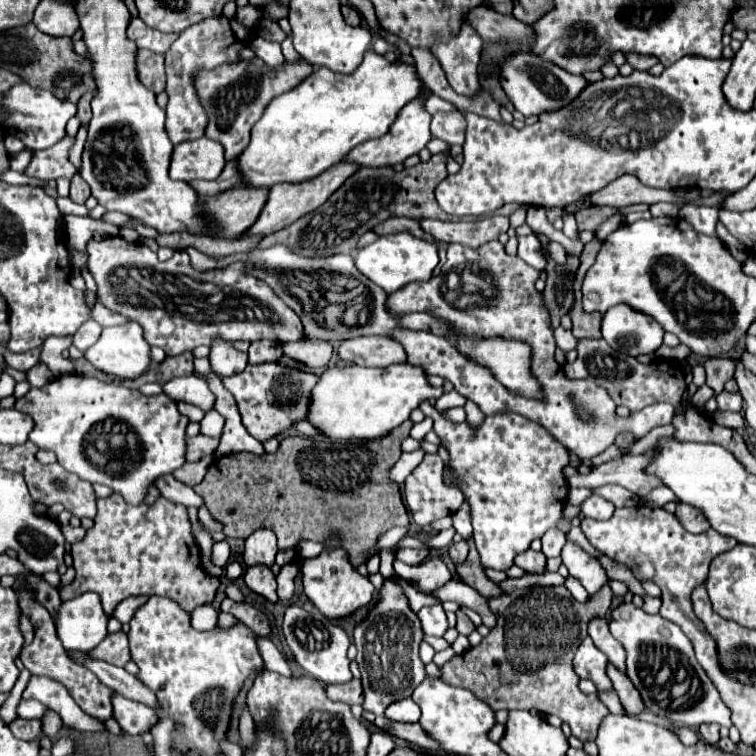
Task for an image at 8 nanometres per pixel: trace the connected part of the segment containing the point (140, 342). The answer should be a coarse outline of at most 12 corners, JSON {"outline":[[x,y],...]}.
{"outline":[[136,322],[104,328],[84,356],[106,374],[142,376],[154,366]]}

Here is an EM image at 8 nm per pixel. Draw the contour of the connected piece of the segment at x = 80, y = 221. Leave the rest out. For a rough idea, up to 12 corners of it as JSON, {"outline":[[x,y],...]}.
{"outline":[[64,216],[68,246],[86,250],[94,234],[118,234],[118,226]]}

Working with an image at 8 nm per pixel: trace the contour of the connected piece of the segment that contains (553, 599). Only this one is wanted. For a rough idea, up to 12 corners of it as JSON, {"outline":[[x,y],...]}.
{"outline":[[608,584],[492,598],[496,626],[440,680],[592,742],[608,708],[572,658]]}

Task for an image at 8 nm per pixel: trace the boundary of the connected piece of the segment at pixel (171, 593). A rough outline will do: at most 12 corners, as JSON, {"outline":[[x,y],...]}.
{"outline":[[98,500],[72,546],[62,600],[96,592],[106,616],[134,594],[186,612],[220,578],[202,570],[186,508]]}

